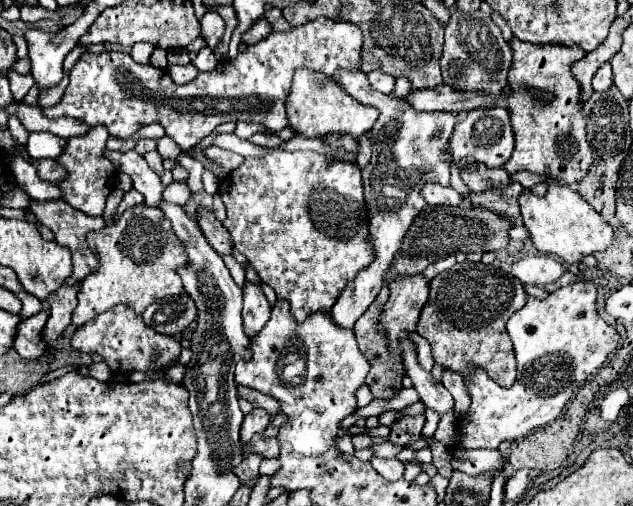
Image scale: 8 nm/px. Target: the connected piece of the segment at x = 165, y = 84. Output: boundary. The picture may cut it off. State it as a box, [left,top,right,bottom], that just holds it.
[42,16,362,150]

